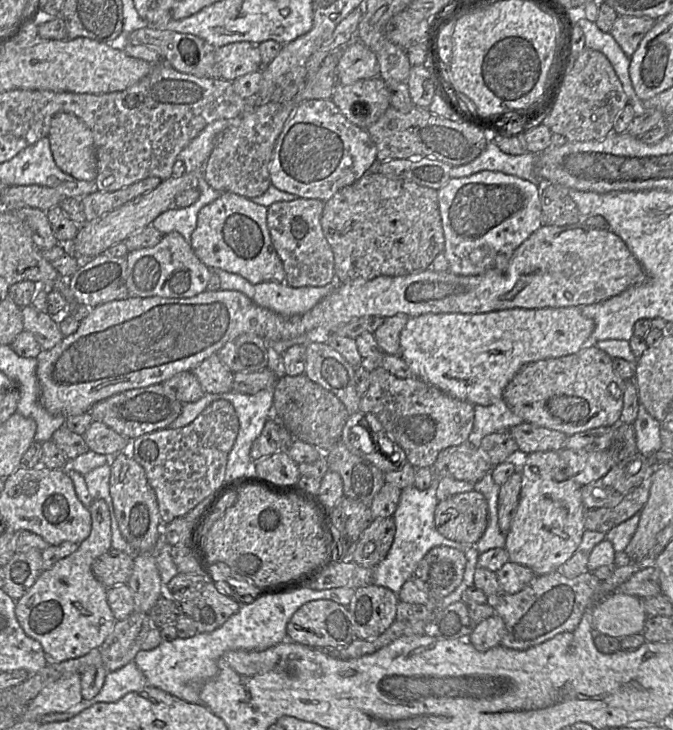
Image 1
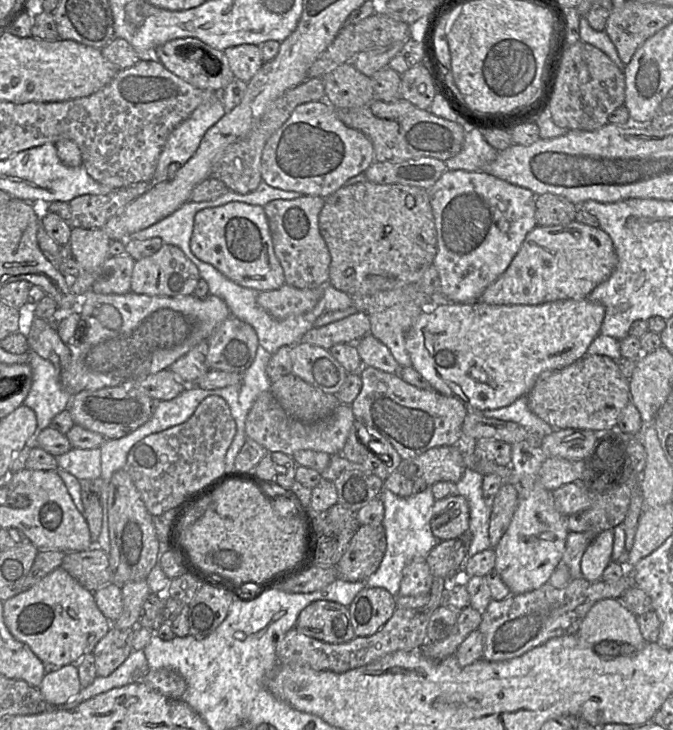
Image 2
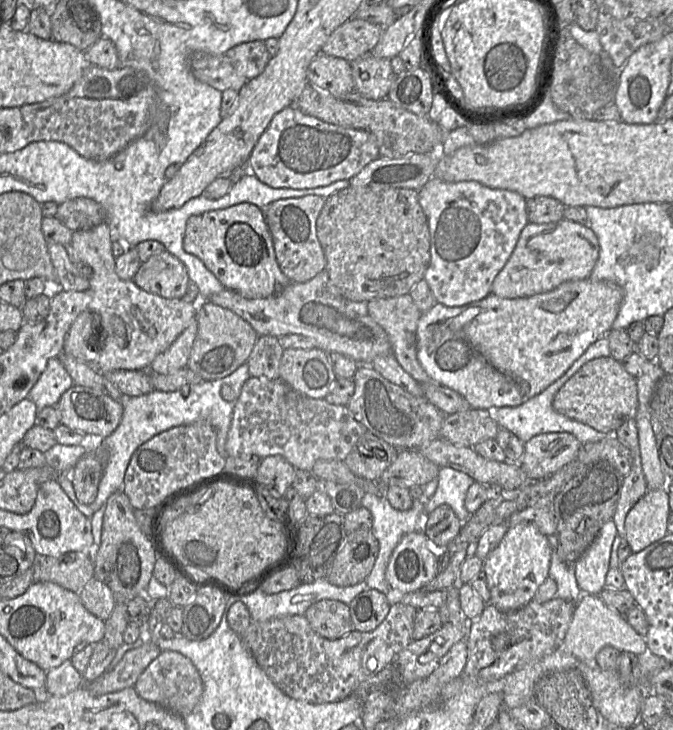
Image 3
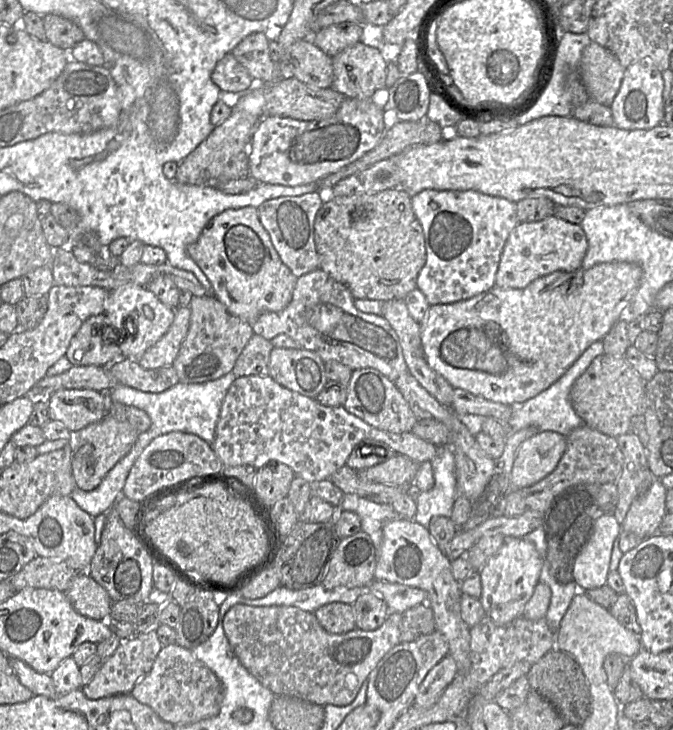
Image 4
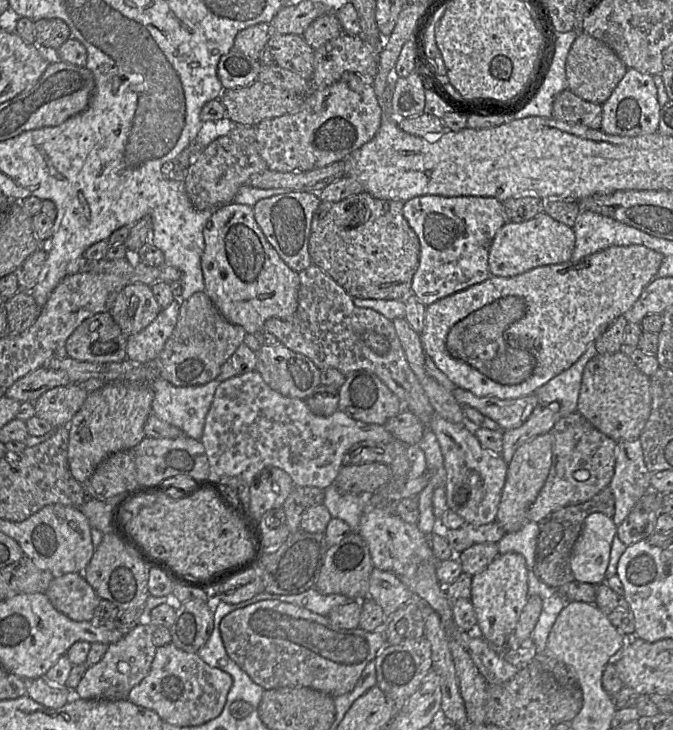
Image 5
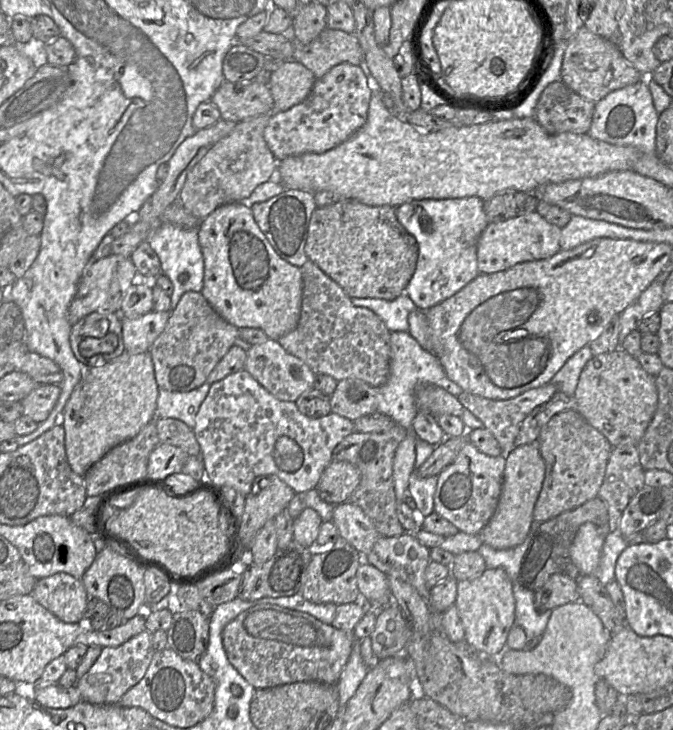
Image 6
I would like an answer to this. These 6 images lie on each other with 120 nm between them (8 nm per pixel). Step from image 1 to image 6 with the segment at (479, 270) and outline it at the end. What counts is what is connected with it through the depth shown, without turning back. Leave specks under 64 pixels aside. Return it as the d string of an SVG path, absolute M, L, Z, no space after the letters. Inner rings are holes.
M479 197L422 199L396 208L399 223L418 244L416 270L405 293L418 309L427 311L453 296L479 275L477 244L489 221Z

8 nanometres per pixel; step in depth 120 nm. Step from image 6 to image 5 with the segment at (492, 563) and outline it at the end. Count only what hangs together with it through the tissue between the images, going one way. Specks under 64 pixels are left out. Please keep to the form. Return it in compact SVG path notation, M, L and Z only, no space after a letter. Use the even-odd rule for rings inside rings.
M526 522L521 529L506 533L498 542L499 554L516 552L521 554L529 570L534 567L535 541L538 533L537 522Z

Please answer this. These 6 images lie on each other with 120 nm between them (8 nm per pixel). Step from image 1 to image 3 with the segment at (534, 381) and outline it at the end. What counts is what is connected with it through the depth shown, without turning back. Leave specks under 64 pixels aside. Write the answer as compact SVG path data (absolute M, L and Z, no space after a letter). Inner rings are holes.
M611 355L590 360L559 389L553 399L553 408L558 413L598 431L615 434L624 422L636 416L636 377L627 372L623 363Z

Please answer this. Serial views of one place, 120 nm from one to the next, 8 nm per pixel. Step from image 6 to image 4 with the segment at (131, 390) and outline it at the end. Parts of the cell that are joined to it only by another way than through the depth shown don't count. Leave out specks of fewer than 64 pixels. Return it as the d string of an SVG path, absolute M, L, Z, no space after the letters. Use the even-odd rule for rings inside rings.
M108 413L102 420L72 432L68 443L71 447L71 468L76 485L83 491L94 490L115 464L130 451L138 434L128 421L120 421Z

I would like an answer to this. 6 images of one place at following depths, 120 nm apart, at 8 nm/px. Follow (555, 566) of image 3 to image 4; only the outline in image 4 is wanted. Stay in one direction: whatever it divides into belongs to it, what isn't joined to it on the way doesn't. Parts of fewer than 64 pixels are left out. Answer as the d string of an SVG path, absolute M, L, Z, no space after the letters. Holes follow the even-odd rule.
M548 559L543 561L539 582L547 584L551 589L551 600L545 618L556 632L574 595L581 589L574 580L566 584L559 583L551 573Z

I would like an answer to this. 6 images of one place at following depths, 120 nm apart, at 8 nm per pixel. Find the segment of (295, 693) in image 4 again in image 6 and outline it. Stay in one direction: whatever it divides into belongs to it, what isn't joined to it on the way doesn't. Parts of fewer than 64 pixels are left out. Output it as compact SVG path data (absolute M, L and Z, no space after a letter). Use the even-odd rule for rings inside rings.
M271 604L257 605L241 612L224 627L222 639L229 662L255 689L304 681L334 685L338 682L356 641L353 632L338 630L310 614Z

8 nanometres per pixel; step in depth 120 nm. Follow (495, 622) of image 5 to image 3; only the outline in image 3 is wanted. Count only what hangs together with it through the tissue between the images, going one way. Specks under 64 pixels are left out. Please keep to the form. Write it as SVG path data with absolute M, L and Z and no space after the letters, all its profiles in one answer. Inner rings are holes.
M532 523L508 528L499 545L486 557L483 571L491 593L490 603L501 611L513 611L529 603L538 587L549 577L552 547L546 535Z

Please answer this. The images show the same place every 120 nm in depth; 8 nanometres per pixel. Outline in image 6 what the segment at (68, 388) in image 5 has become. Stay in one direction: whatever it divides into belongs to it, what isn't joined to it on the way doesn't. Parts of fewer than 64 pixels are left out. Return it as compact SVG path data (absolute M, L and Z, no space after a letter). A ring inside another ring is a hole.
M56 384L38 385L22 401L23 415L37 424L45 421L56 405L61 389Z

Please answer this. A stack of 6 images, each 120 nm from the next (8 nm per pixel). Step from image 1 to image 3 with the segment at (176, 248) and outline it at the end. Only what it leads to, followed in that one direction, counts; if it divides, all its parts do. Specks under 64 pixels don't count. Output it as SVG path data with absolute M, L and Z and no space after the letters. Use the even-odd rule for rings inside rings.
M167 250L142 263L133 281L142 290L167 299L182 299L190 283L185 265Z

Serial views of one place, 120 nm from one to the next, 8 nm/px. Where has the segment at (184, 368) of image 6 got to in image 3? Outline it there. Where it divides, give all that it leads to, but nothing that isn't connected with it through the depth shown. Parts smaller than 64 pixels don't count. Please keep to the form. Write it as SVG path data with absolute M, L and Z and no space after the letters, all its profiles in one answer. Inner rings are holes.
M200 301L196 321L198 331L187 363L190 370L203 380L219 380L247 362L259 335L246 320L230 309Z

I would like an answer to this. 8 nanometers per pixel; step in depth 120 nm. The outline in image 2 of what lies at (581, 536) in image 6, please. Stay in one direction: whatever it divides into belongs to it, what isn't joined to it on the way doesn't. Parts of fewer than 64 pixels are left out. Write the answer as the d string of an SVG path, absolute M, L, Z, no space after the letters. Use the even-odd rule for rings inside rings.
M613 529L600 532L585 550L581 559L583 578L594 582L602 579L602 574L612 561Z

